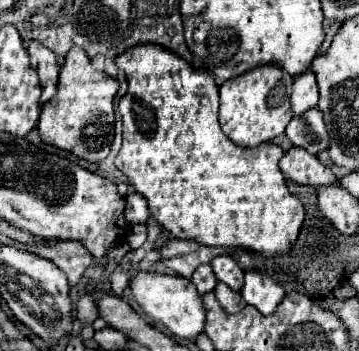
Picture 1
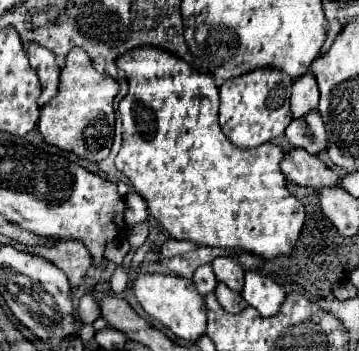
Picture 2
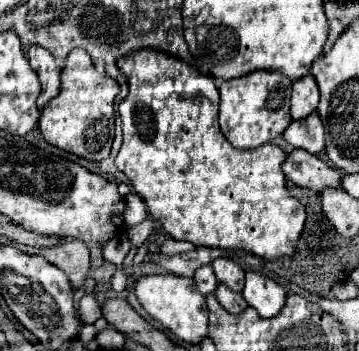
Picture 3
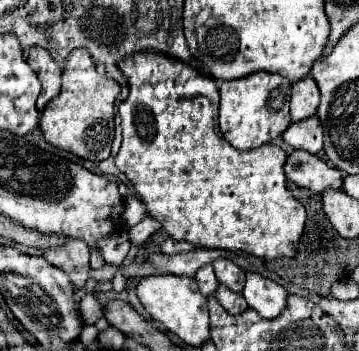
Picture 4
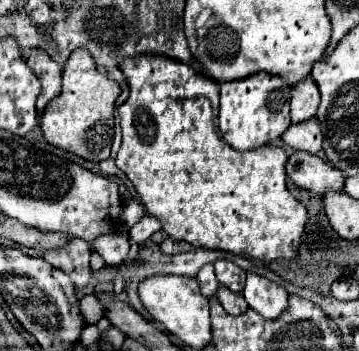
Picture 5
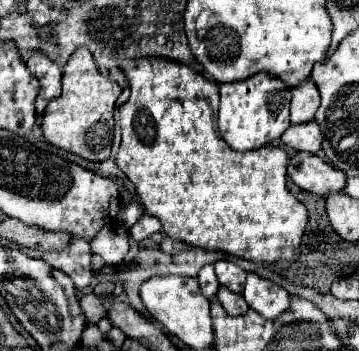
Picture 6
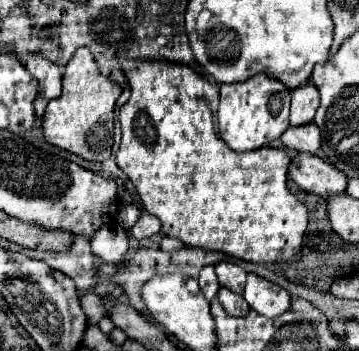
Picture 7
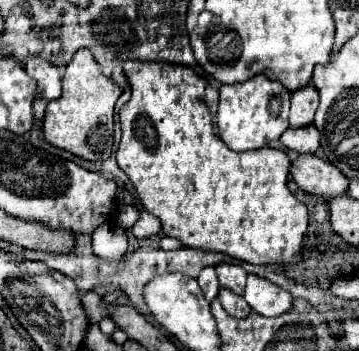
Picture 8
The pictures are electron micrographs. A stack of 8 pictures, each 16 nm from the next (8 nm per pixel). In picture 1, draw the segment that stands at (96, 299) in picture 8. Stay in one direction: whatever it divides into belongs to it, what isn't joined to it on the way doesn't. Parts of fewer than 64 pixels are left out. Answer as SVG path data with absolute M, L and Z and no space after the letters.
M86 294L84 298L78 300L76 318L78 318L82 324L92 324L92 322L98 318L98 306L96 306L96 300L94 300L90 294Z

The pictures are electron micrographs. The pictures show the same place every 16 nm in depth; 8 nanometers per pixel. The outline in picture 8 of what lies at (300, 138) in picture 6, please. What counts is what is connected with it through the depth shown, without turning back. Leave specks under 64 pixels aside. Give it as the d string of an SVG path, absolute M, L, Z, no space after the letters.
M314 126L306 128L288 128L282 136L280 142L298 154L314 154L320 148L320 132Z

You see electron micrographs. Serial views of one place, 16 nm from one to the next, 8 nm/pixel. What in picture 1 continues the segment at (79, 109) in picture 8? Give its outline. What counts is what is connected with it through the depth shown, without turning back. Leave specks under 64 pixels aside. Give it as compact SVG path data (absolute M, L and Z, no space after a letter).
M72 48L60 70L60 88L56 96L42 106L38 132L46 144L72 152L78 158L100 162L110 154L114 140L114 96L118 82L114 78L100 78L90 66L90 58L82 48Z

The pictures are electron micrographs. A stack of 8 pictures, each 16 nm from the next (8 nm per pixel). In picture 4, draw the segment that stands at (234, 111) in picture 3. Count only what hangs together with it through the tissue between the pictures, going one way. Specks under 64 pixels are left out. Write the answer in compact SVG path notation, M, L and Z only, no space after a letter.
M256 72L240 80L220 84L220 114L218 126L226 142L236 150L252 150L284 134L290 120L290 82L280 74Z

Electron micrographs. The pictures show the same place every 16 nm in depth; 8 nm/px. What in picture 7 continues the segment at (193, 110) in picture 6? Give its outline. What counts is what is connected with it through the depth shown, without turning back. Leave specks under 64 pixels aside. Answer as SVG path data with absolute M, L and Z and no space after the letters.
M132 60L124 62L124 74L132 88L130 100L120 108L122 142L116 154L118 166L134 184L144 210L162 222L162 232L190 248L224 252L228 256L266 264L296 262L308 224L308 210L286 186L290 158L280 148L234 152L216 132L218 88L190 66Z

